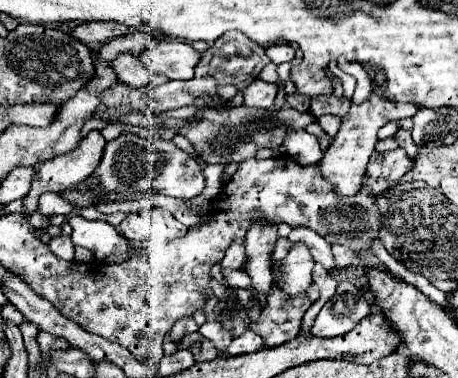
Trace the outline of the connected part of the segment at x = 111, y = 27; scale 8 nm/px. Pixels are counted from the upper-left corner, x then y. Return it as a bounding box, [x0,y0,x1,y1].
[73,22,127,44]

